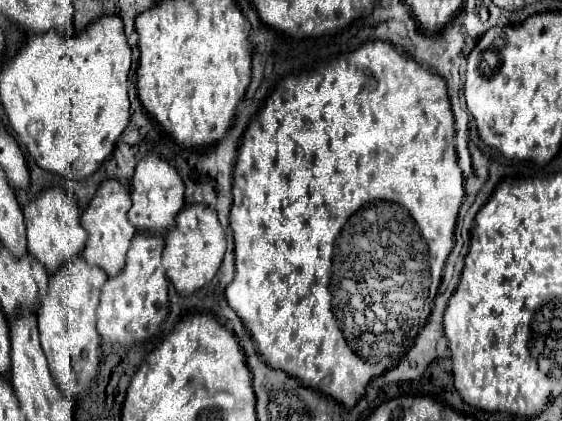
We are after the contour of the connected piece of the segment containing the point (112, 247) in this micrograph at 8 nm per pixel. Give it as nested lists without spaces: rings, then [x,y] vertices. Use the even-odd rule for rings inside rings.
[[[107,179],[99,185],[93,199],[89,201],[89,207],[81,215],[81,225],[89,233],[83,257],[89,265],[101,267],[107,275],[117,275],[125,265],[125,253],[129,249],[129,241],[135,235],[135,227],[127,219],[127,211],[131,207],[129,199],[129,187],[125,187],[119,179]]]

